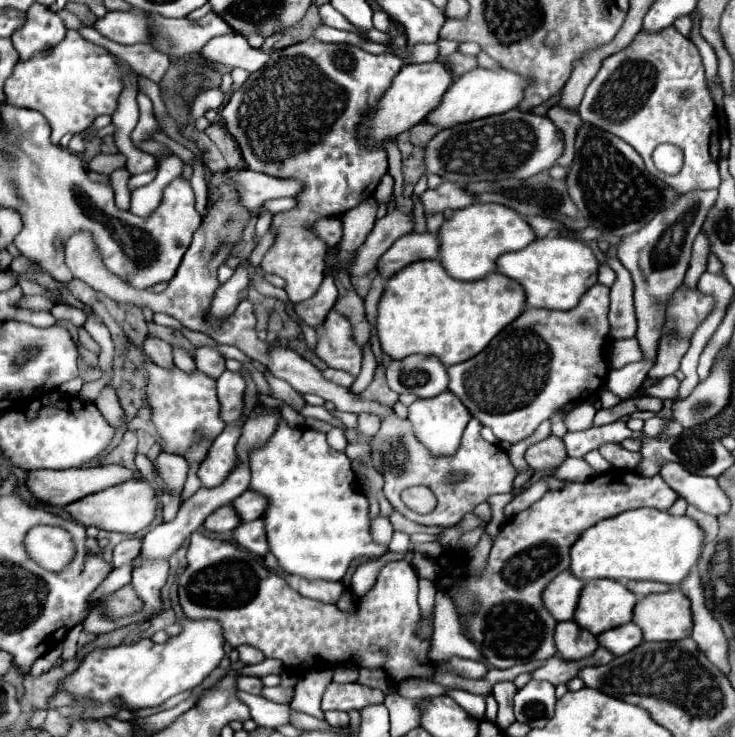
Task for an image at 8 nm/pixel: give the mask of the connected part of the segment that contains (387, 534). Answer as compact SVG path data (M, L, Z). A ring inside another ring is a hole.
M379 516L379 518L375 518L371 522L371 532L373 532L373 540L377 540L379 544L387 546L391 536L393 536L393 526L391 526L391 522L387 518Z

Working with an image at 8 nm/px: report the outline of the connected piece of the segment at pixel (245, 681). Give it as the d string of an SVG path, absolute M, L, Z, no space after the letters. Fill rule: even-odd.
M239 676L239 678L237 678L237 688L259 696L259 692L261 692L263 686L261 686L261 682L259 682L257 676Z

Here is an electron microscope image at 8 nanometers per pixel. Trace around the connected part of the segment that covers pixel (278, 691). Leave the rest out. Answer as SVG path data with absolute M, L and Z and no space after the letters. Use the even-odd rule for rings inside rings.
M264 687L262 696L278 704L290 704L294 696L294 689L277 687Z

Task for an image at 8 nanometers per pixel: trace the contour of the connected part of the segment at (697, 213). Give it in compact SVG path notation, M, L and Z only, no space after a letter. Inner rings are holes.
M693 190L677 198L677 208L669 208L659 212L651 222L641 226L637 232L627 234L617 244L617 258L631 272L635 284L635 310L637 310L637 340L645 352L645 360L641 364L627 364L621 370L613 370L607 376L607 388L619 396L619 400L627 400L647 378L649 368L653 366L657 354L657 324L661 324L661 312L657 312L655 304L661 304L675 286L679 286L685 278L691 258L691 246L695 236L701 230L701 220L705 220L709 208L717 200L717 190Z

